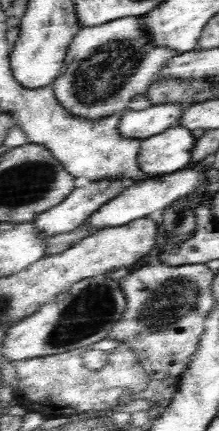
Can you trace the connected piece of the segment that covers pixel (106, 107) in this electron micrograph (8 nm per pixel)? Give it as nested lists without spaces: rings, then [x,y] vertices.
[[[127,16],[94,28],[82,27],[70,41],[60,75],[51,85],[56,100],[71,118],[83,122],[98,122],[102,118],[110,118],[128,109],[130,100],[137,94],[145,93],[152,80],[158,77],[162,66],[166,64],[165,60],[176,54],[177,52],[158,48],[149,42],[147,34],[143,31],[141,16]]]

